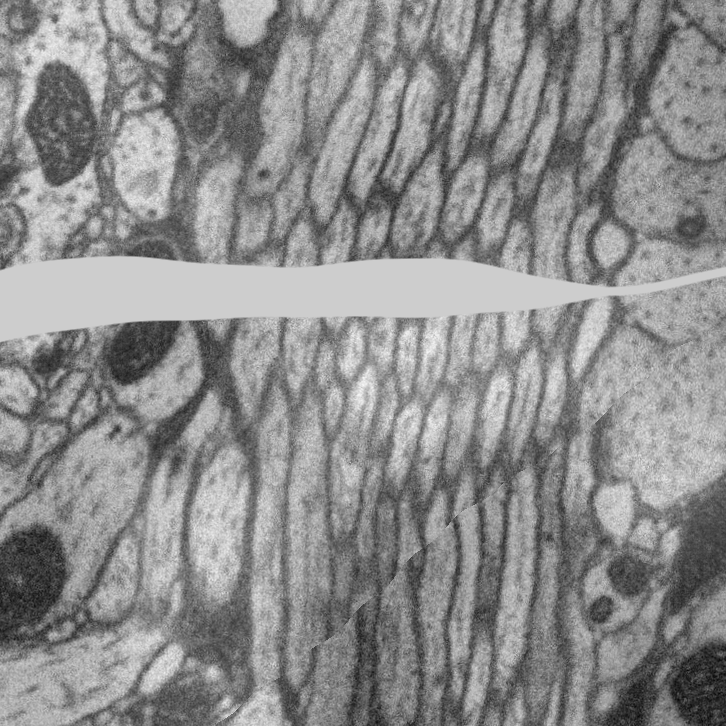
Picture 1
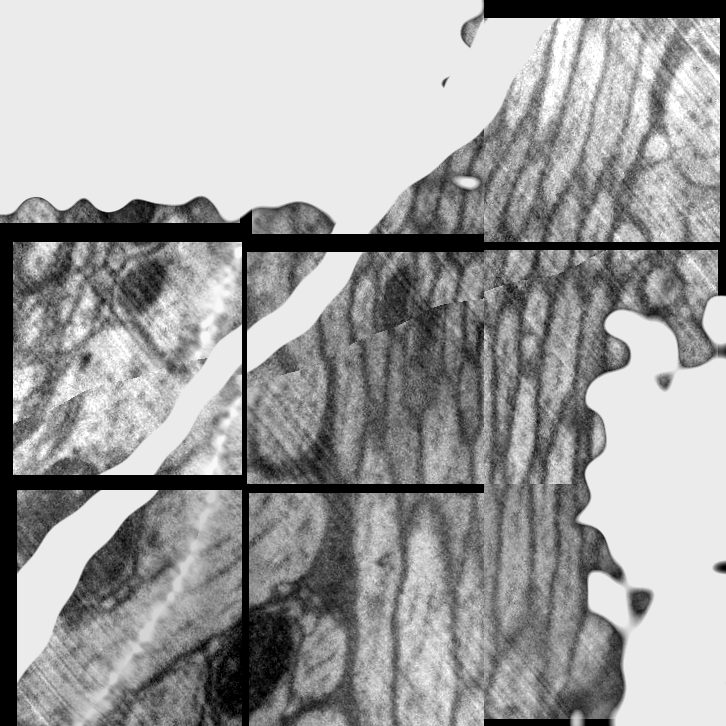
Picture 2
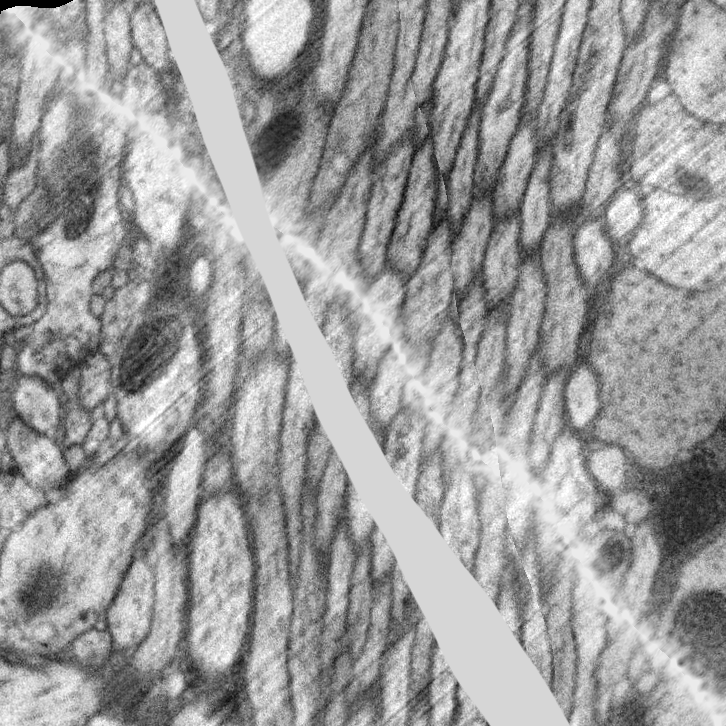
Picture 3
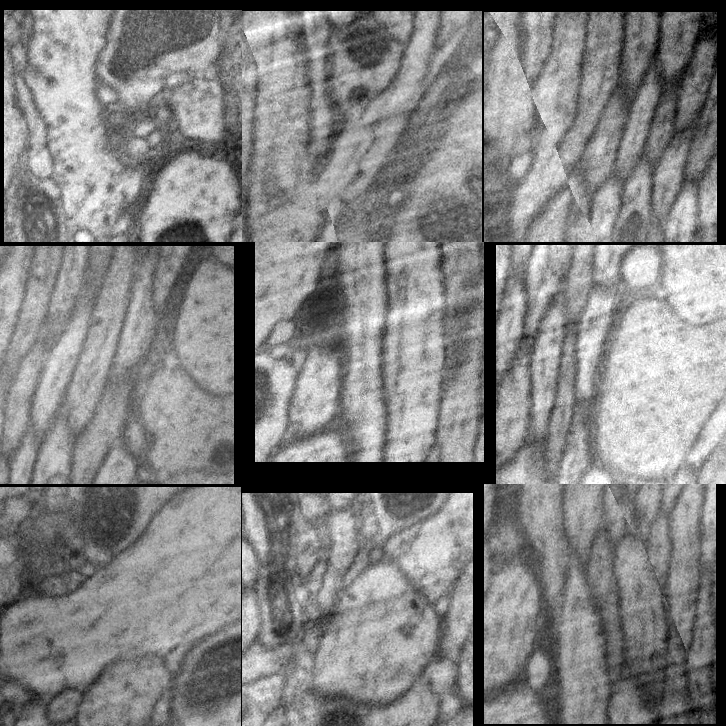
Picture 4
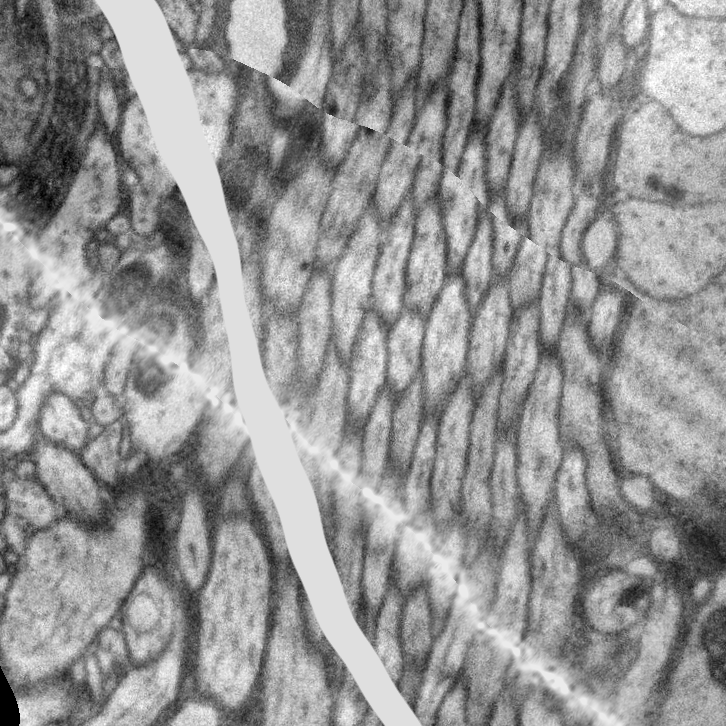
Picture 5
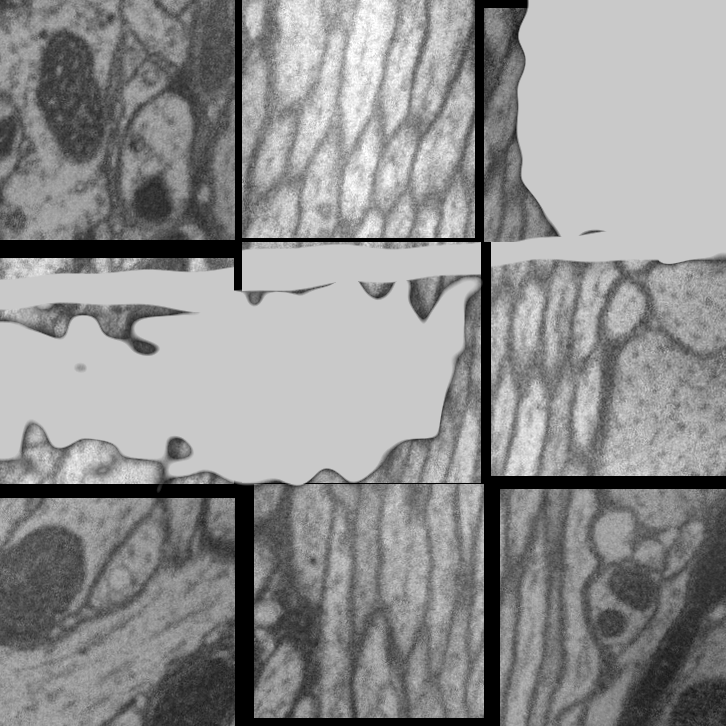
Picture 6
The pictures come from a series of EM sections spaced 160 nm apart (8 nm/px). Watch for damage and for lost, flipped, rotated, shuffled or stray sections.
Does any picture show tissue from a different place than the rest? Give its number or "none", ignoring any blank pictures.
none

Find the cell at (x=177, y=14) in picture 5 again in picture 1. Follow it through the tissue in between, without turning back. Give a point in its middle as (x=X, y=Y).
(x=145, y=0)

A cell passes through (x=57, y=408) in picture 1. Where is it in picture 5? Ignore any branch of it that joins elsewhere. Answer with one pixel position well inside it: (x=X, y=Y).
(x=117, y=371)

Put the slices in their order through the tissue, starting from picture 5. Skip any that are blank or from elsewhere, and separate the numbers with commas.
5, 3, 1, 6, 2, 4

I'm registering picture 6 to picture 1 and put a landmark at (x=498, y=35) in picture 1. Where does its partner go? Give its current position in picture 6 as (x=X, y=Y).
(x=511, y=24)

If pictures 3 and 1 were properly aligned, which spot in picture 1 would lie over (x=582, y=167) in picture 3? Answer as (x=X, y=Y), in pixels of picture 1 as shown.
(x=560, y=200)

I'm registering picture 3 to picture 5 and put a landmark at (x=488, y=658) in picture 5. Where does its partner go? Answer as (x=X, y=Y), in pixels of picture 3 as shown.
(x=422, y=692)

